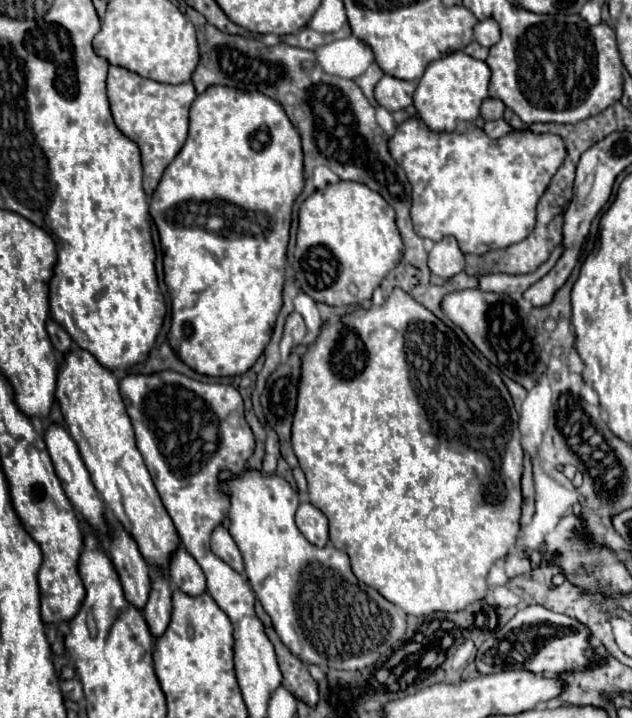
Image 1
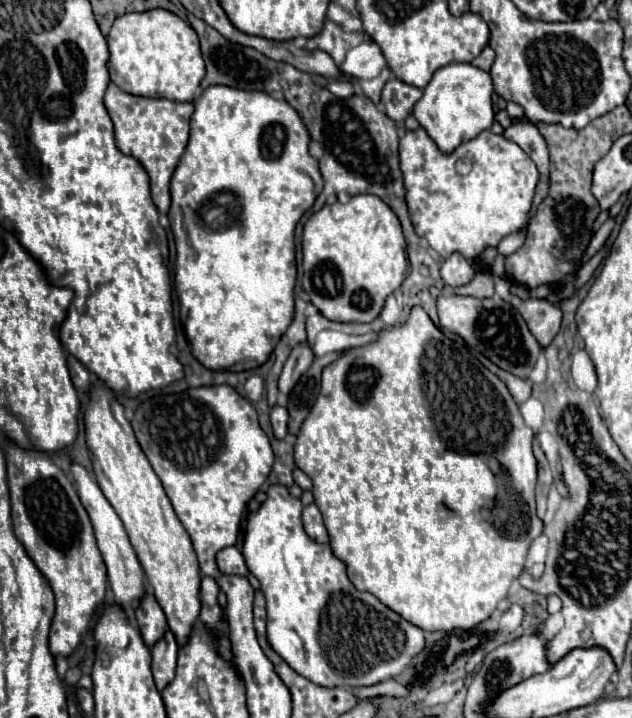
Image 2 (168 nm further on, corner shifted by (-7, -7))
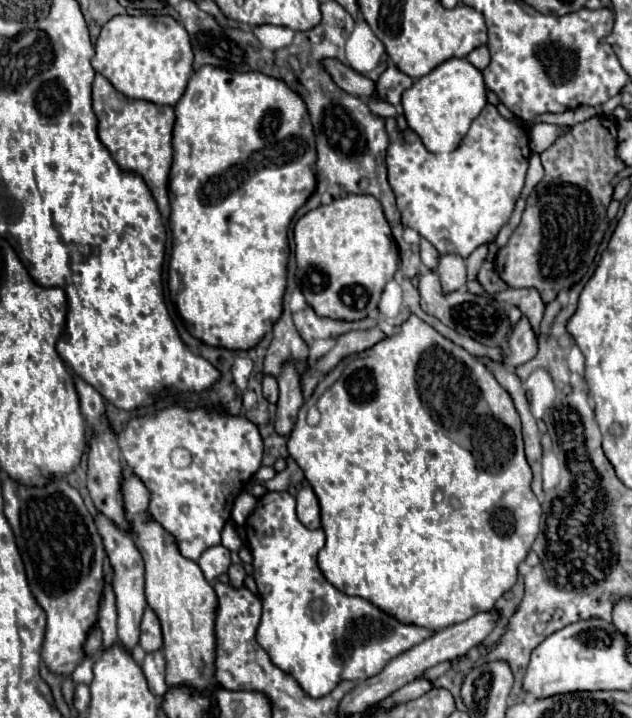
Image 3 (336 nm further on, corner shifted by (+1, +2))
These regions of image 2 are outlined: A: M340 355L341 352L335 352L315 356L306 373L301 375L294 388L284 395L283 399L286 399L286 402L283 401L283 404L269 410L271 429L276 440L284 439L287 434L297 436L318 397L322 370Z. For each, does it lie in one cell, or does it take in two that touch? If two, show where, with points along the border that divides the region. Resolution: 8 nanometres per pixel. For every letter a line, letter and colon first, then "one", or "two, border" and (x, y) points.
A: two, border (283, 404), (288, 413), (286, 427), (289, 433)

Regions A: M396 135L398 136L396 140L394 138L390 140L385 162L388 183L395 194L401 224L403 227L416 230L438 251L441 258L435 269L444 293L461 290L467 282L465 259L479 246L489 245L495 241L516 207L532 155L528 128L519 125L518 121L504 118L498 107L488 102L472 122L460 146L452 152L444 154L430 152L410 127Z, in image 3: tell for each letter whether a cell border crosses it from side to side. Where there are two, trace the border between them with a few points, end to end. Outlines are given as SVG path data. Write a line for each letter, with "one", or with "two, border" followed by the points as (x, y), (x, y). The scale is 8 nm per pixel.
A: two, border (441, 256), (446, 253), (457, 253), (465, 258)

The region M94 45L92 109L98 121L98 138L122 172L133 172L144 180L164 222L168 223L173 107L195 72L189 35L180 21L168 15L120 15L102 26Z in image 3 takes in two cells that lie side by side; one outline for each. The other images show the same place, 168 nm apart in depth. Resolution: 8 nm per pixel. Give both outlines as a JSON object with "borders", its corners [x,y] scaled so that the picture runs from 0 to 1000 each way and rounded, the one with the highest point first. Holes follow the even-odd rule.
{"borders":[[[[253,19],[180,22],[150,56],[144,91],[187,128],[210,139],[274,148],[294,127],[305,96],[299,49],[285,29]]],[[[150,102],[146,116],[146,152],[155,169],[153,187],[193,240],[218,242],[237,263],[250,292],[266,311],[267,240],[274,224],[272,182],[277,170],[274,148],[250,148],[242,142],[210,139],[191,131],[165,109]]]]}

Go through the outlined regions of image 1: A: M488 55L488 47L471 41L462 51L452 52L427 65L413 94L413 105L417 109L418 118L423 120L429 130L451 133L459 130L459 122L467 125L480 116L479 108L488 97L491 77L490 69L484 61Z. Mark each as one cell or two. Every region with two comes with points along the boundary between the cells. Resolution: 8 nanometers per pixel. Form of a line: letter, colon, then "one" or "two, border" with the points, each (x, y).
A: two, border (461, 51), (472, 56), (483, 61)

